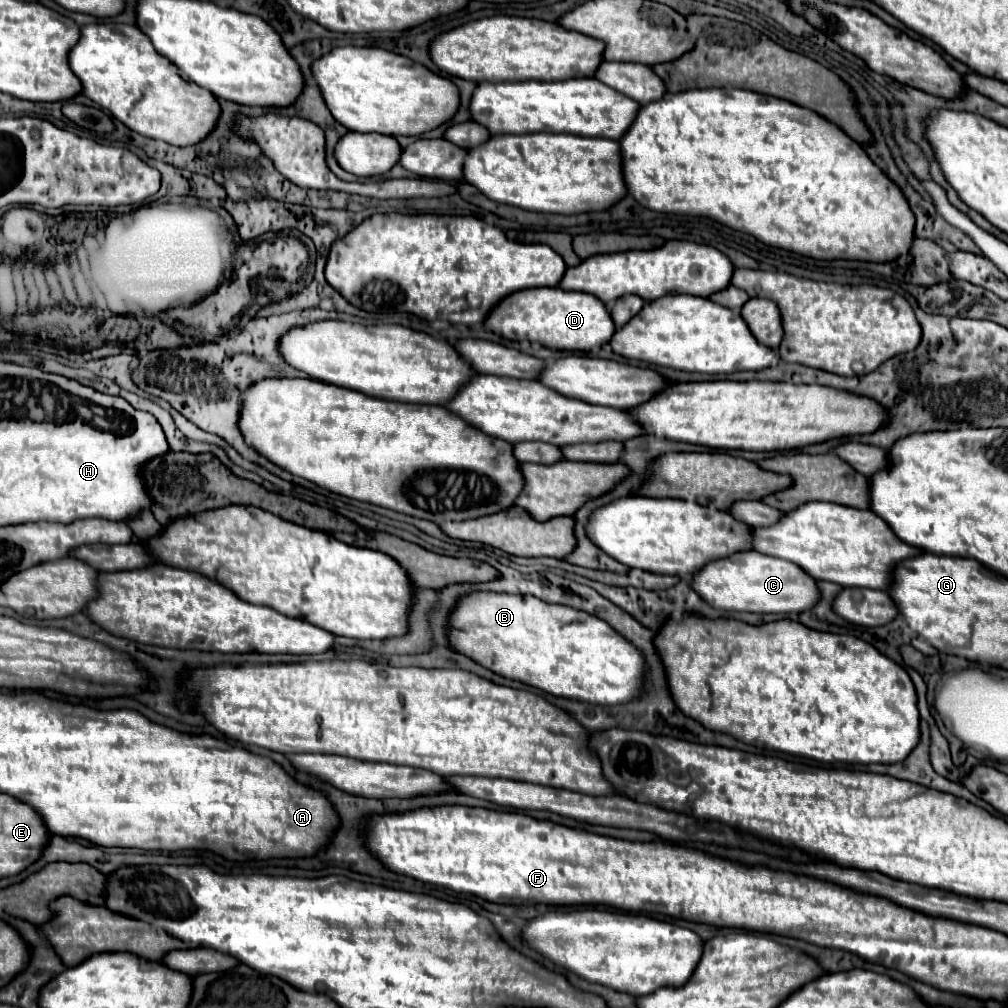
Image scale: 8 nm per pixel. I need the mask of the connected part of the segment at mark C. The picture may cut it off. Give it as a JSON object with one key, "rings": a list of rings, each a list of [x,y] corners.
{"rings":[[[739,551],[731,557],[715,559],[691,577],[691,589],[711,607],[723,611],[749,613],[799,613],[813,607],[819,599],[815,579],[803,573],[797,565],[761,555],[757,551]]]}

